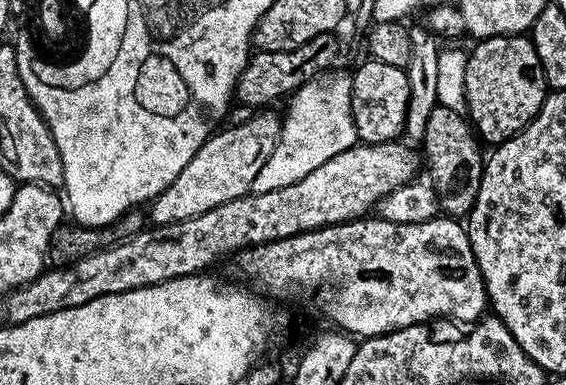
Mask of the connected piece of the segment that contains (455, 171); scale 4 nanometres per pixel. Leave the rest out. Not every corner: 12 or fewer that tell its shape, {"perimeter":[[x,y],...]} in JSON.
{"perimeter":[[429,112],[421,150],[442,213],[470,214],[485,154],[464,115]]}

